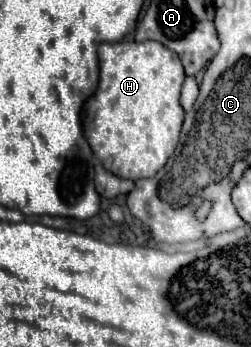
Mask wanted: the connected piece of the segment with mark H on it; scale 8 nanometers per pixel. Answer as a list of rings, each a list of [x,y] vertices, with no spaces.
[[[126,40],[102,42],[98,46],[98,64],[98,88],[84,106],[92,152],[106,170],[120,178],[152,178],[172,156],[184,122],[180,90],[186,74],[180,58],[156,40]]]

